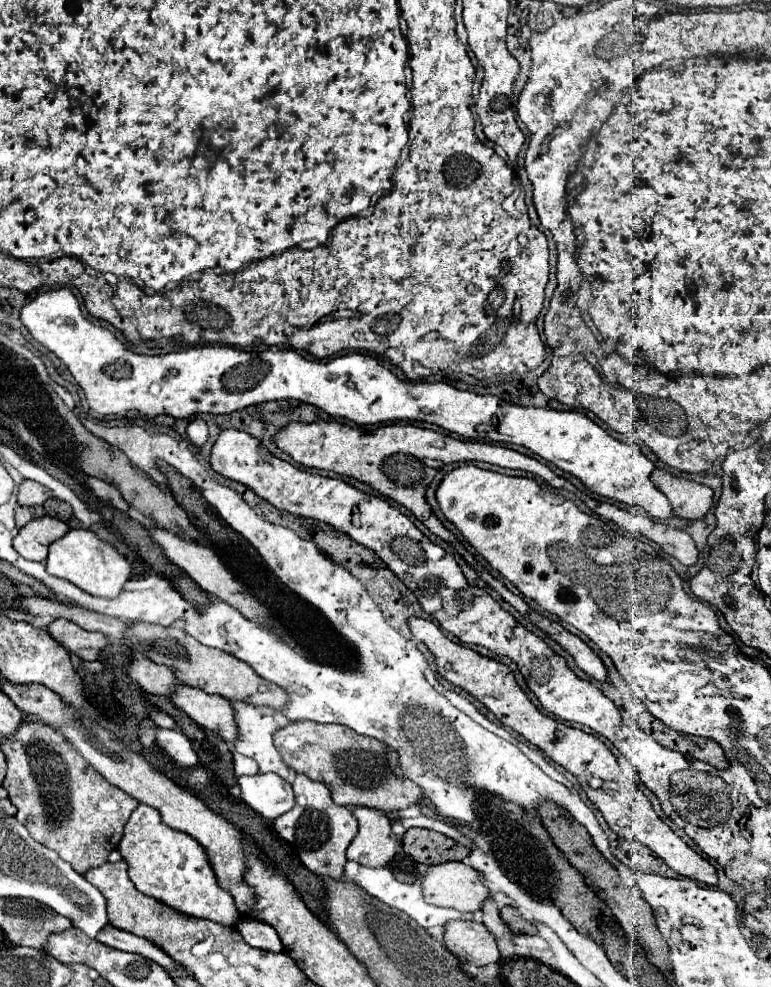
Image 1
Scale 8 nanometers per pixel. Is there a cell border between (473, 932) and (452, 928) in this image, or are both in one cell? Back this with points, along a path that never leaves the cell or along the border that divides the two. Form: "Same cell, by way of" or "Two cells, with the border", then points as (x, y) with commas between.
Same cell, by way of (463, 936)

